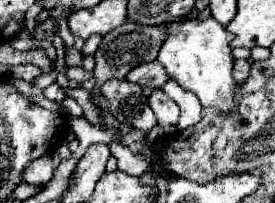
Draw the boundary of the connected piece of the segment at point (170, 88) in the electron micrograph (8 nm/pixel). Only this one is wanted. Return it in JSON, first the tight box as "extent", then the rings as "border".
{"extent":[161,79,202,132],"border":[[[171,79],[165,82],[161,90],[179,106],[180,117],[177,126],[179,132],[193,126],[193,124],[197,124],[201,120],[202,106],[193,92],[183,90],[177,82],[173,82]]]}

